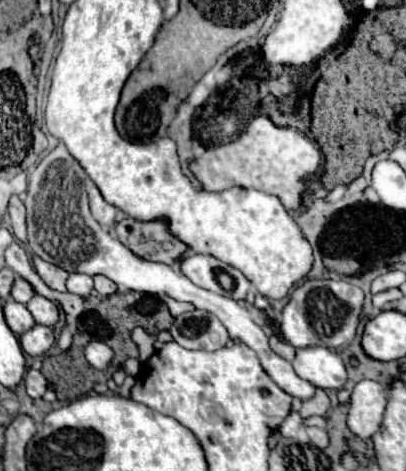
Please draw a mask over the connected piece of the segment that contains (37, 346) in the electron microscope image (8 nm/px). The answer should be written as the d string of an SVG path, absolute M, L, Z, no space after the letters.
M36 324L20 336L20 346L30 356L42 356L54 344L54 334L48 326Z

